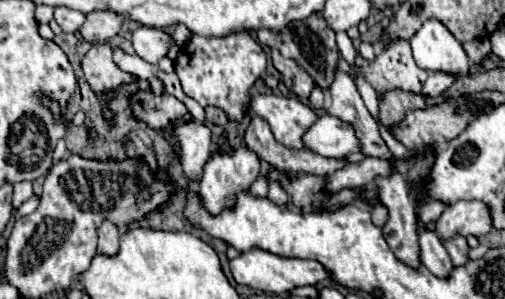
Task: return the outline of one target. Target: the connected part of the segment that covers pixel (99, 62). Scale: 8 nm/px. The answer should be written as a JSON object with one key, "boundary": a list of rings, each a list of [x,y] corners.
{"boundary":[[[94,43],[90,51],[82,57],[82,71],[90,85],[90,89],[102,97],[102,115],[104,119],[114,119],[114,111],[110,109],[108,95],[116,93],[120,85],[132,83],[138,77],[132,73],[122,71],[112,59],[112,45],[110,43]]]}

